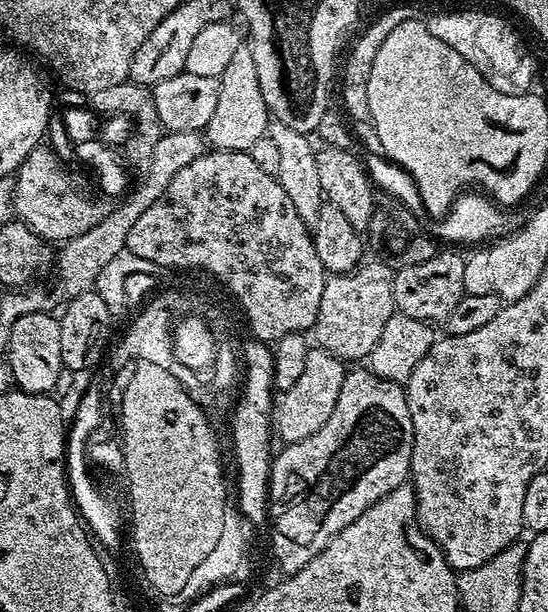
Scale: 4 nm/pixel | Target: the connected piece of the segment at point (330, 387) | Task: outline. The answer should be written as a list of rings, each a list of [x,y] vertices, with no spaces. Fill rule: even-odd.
[[[318,345],[312,346],[305,357],[305,369],[301,372],[301,378],[274,400],[274,434],[278,438],[280,435],[284,444],[313,437],[313,433],[317,433],[317,429],[329,421],[329,413],[333,413],[333,405],[337,405],[337,393],[341,393],[344,374],[344,360],[330,355]]]

